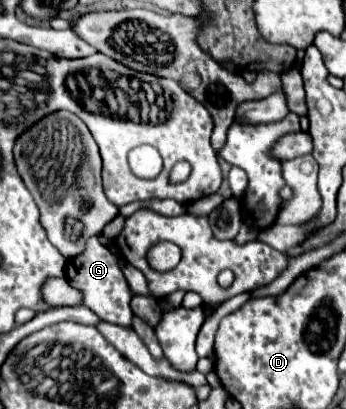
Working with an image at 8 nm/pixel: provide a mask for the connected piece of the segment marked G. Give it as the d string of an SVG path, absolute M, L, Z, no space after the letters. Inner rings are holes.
M98 237L88 239L86 251L68 263L66 275L68 275L70 285L84 293L82 305L90 307L98 317L102 317L108 323L114 323L120 327L132 327L132 317L134 317L134 313L130 309L132 291L120 269L120 259L118 259L118 255L114 255L110 251L110 247L102 245Z

